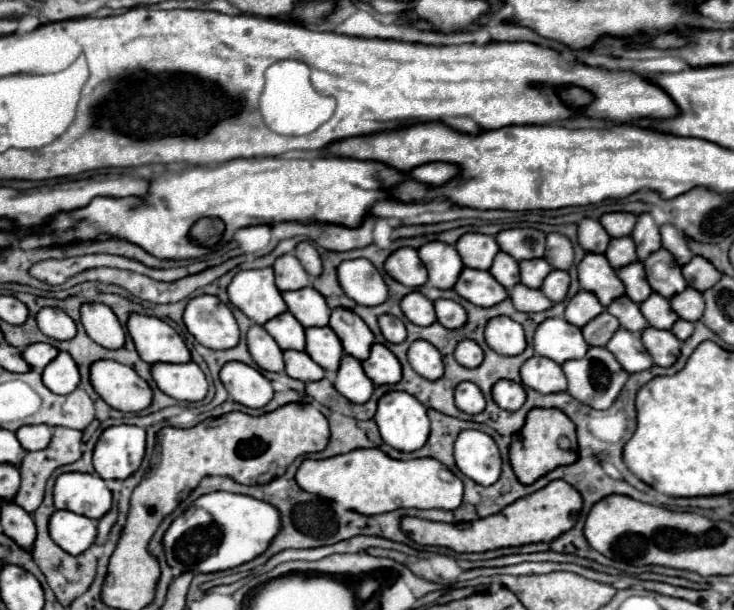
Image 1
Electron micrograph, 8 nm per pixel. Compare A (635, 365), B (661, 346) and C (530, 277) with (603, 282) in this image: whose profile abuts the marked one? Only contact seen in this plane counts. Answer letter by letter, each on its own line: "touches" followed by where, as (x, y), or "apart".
A: apart
B: apart
C: apart

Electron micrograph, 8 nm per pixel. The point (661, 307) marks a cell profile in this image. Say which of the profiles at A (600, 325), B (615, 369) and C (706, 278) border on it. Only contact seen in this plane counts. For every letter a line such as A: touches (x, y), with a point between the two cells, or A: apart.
A: apart
B: apart
C: apart

